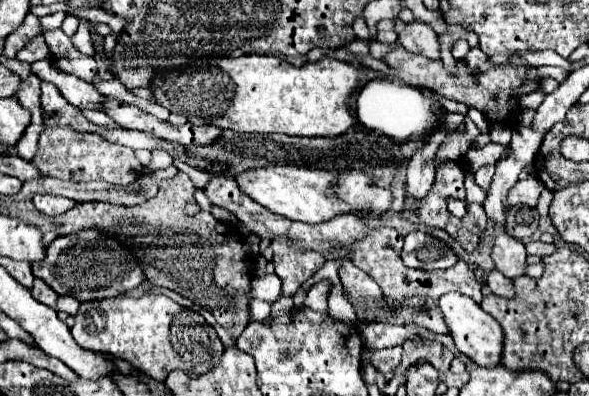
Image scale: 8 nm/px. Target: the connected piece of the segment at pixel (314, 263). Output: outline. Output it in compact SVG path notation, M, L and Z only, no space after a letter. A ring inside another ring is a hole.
M278 238L272 242L274 268L282 280L282 296L294 296L302 282L306 282L332 254L332 248L320 248L312 252L292 250L292 242Z

